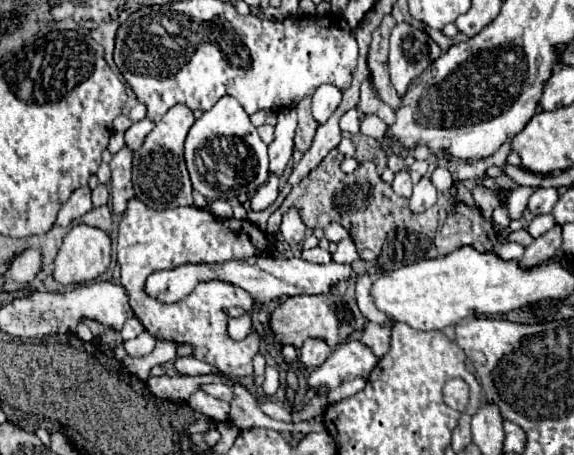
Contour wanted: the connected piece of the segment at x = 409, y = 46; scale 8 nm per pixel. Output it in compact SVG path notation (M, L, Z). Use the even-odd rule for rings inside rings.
M405 22L397 24L391 32L389 74L399 96L403 96L411 80L421 76L439 56L441 48L423 30L417 30Z

